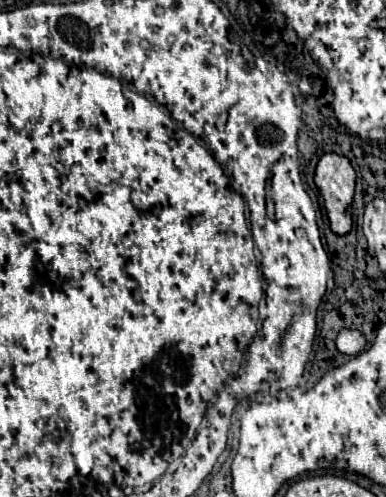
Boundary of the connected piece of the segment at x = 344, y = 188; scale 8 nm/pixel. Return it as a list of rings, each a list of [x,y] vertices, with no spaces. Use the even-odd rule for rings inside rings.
[[[327,153],[321,157],[315,171],[315,185],[325,201],[331,231],[335,235],[347,235],[351,229],[355,179],[355,169],[347,157],[337,153]]]

